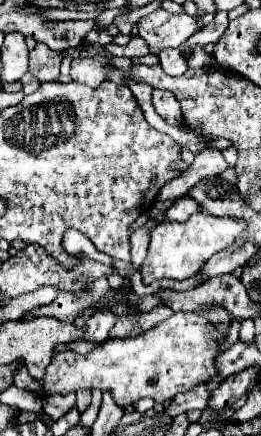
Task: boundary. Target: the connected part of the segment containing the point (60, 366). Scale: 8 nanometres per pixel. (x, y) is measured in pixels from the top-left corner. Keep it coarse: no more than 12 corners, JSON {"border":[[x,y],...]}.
{"border":[[179,311],[87,355],[59,353],[43,393],[109,389],[119,407],[217,375],[225,337]]}

